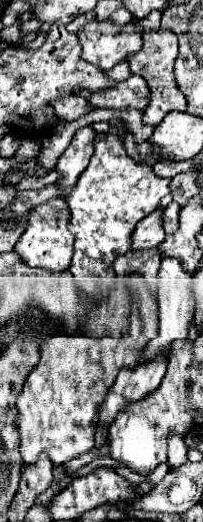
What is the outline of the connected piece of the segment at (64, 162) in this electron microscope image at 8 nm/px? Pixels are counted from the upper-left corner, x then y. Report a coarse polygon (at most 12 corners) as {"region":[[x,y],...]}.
{"region":[[83,127],[59,157],[63,197],[85,169],[95,129]]}

